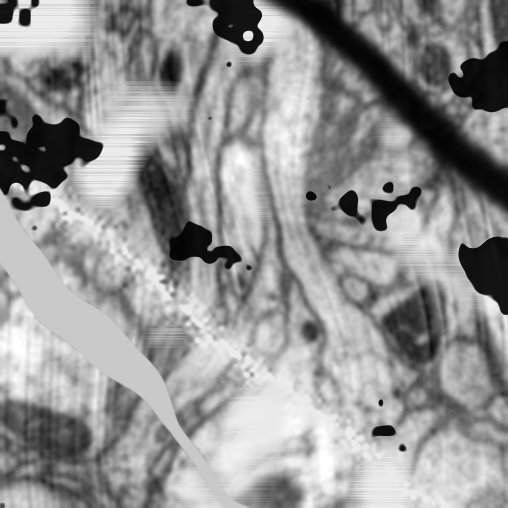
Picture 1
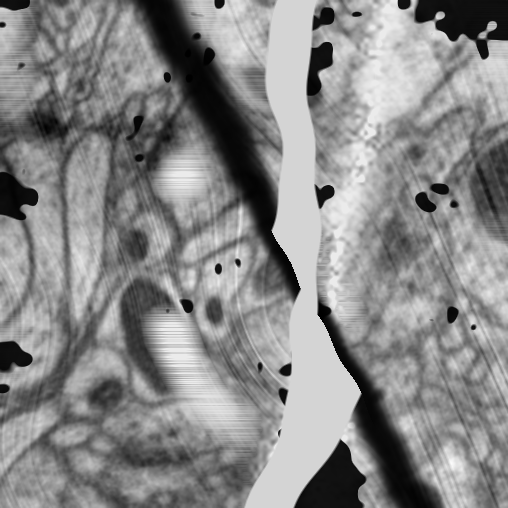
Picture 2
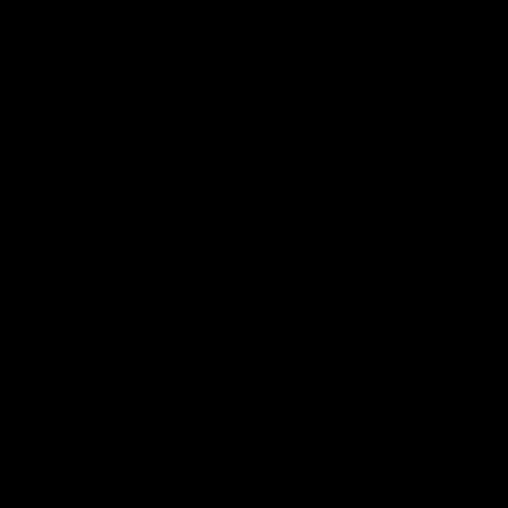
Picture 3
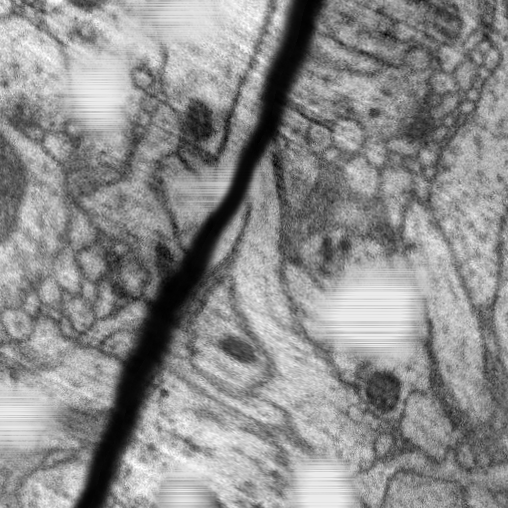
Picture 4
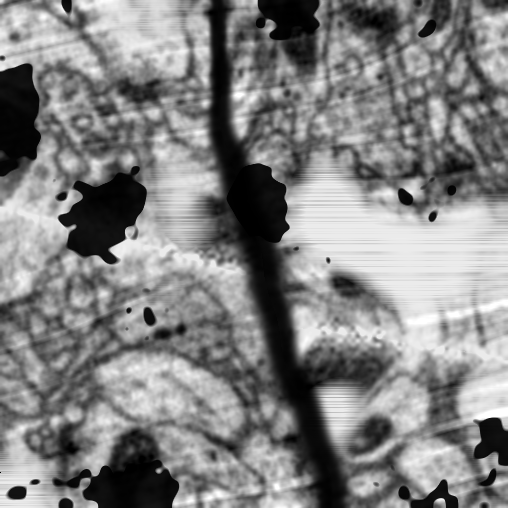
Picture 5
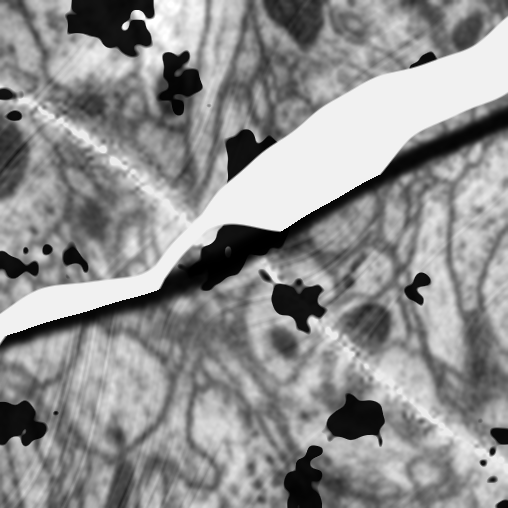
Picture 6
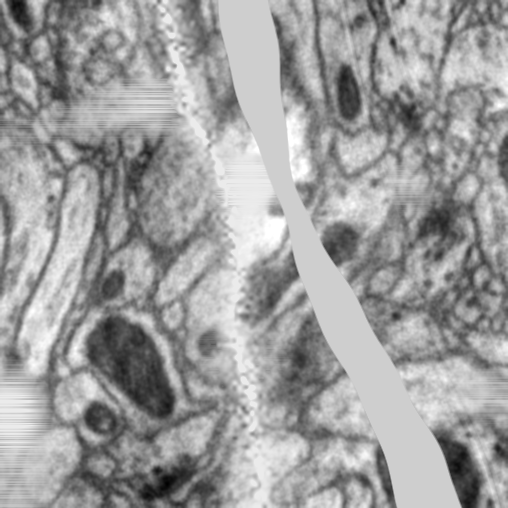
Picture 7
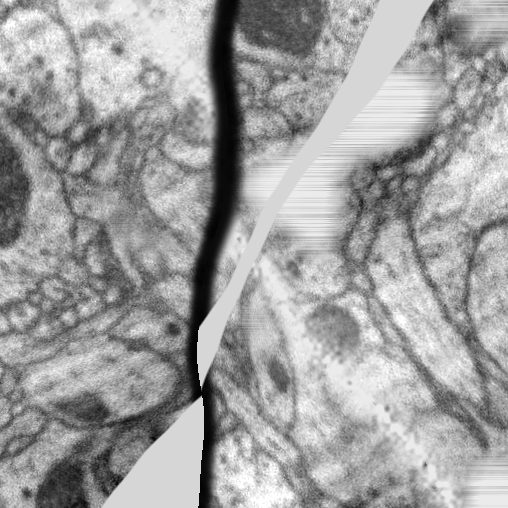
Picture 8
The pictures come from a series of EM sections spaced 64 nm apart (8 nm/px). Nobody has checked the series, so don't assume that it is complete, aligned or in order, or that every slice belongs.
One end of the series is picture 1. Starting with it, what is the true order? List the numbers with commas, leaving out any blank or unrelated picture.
1, 4, 8, 6, 7, 5, 2

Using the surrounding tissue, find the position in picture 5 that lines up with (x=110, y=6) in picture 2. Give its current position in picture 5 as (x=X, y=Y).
(x=388, y=51)

